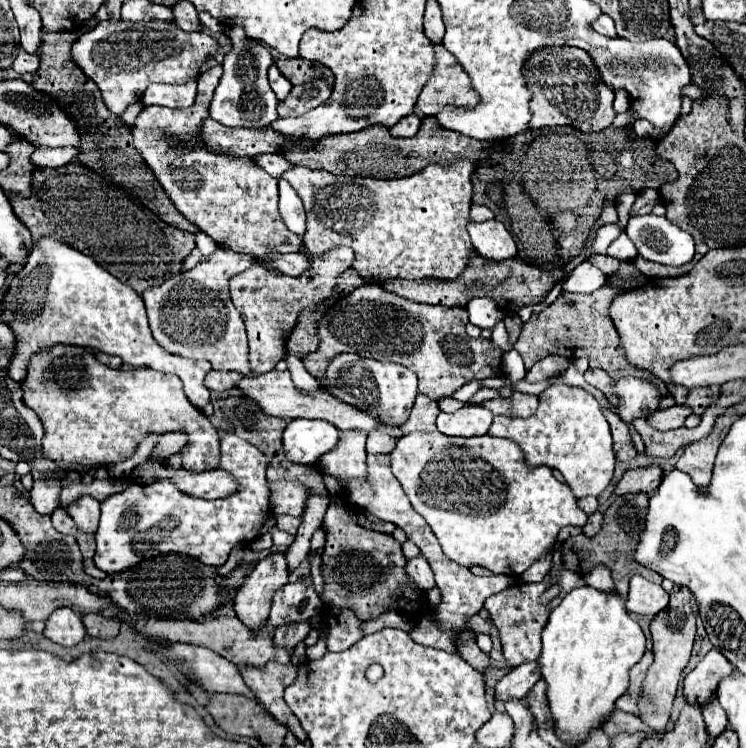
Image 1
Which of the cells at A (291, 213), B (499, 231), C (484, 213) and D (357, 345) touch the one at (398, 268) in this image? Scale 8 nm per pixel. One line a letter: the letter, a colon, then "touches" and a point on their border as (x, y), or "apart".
A: touches (300, 199)
B: touches (469, 235)
C: touches (469, 213)
D: touches (373, 282)

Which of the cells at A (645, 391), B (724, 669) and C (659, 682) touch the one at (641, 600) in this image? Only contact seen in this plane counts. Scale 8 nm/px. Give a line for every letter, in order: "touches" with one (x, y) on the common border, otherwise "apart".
A: apart
B: apart
C: touches (663, 608)

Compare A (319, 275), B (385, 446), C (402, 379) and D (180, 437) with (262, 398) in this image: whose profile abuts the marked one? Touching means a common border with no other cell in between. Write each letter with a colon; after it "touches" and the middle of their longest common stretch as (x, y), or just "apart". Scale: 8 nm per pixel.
A: touches (263, 373)
B: touches (375, 428)
C: touches (352, 404)
D: apart

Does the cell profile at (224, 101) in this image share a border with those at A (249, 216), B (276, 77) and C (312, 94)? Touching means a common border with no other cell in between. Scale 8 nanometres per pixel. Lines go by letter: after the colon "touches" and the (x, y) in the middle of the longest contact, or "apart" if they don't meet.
A: touches (214, 90)
B: touches (269, 83)
C: touches (276, 109)

